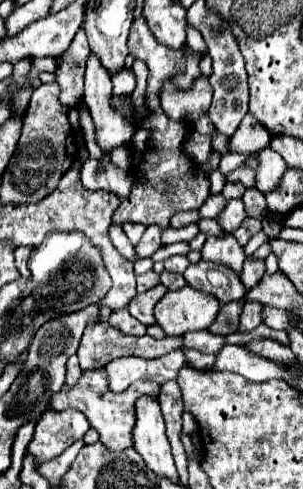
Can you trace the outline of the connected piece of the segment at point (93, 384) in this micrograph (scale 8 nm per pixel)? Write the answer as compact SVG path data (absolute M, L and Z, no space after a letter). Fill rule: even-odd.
M105 368L99 370L91 370L91 372L83 372L81 380L67 388L63 384L63 388L59 392L55 392L55 396L51 396L51 408L53 410L67 410L67 408L75 408L81 410L87 420L91 422L91 428L95 428L99 432L99 442L107 448L107 450L127 450L133 446L133 436L131 430L135 428L135 400L139 400L139 396L151 396L151 398L159 398L161 392L161 384L155 382L135 382L131 384L131 388L127 388L125 392L111 392L107 388L107 376L105 376Z

